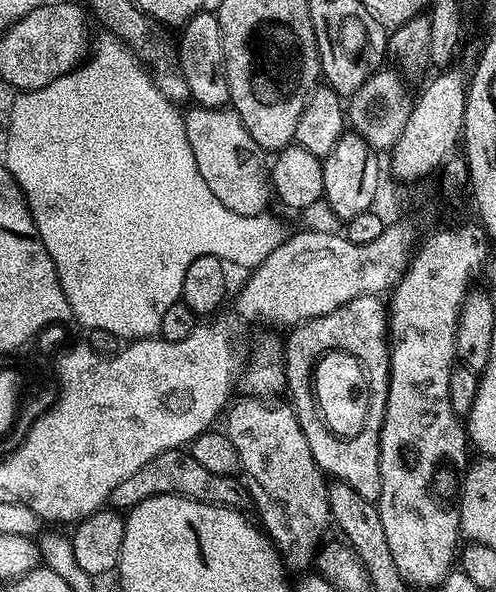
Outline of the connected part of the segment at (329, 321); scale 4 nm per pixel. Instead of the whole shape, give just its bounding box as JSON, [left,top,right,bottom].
[284,296,390,426]

